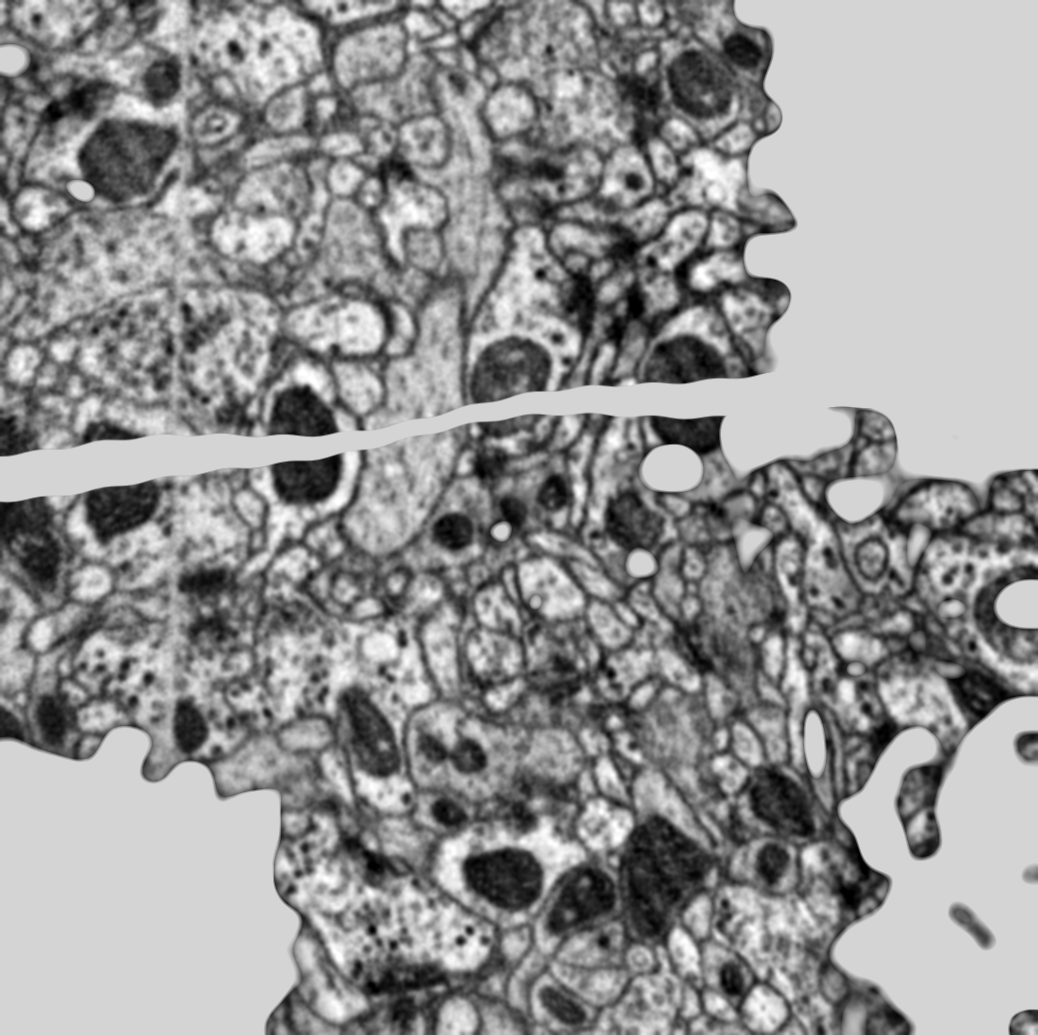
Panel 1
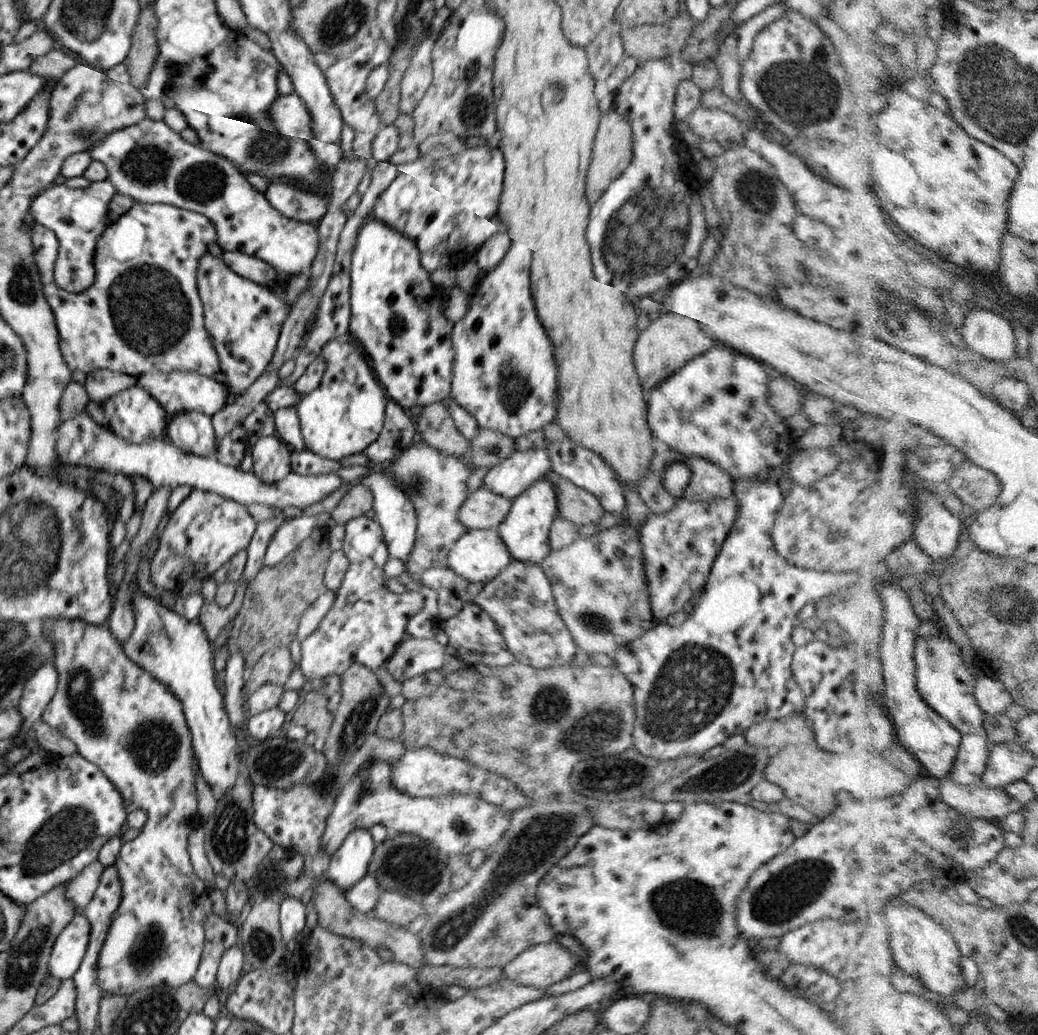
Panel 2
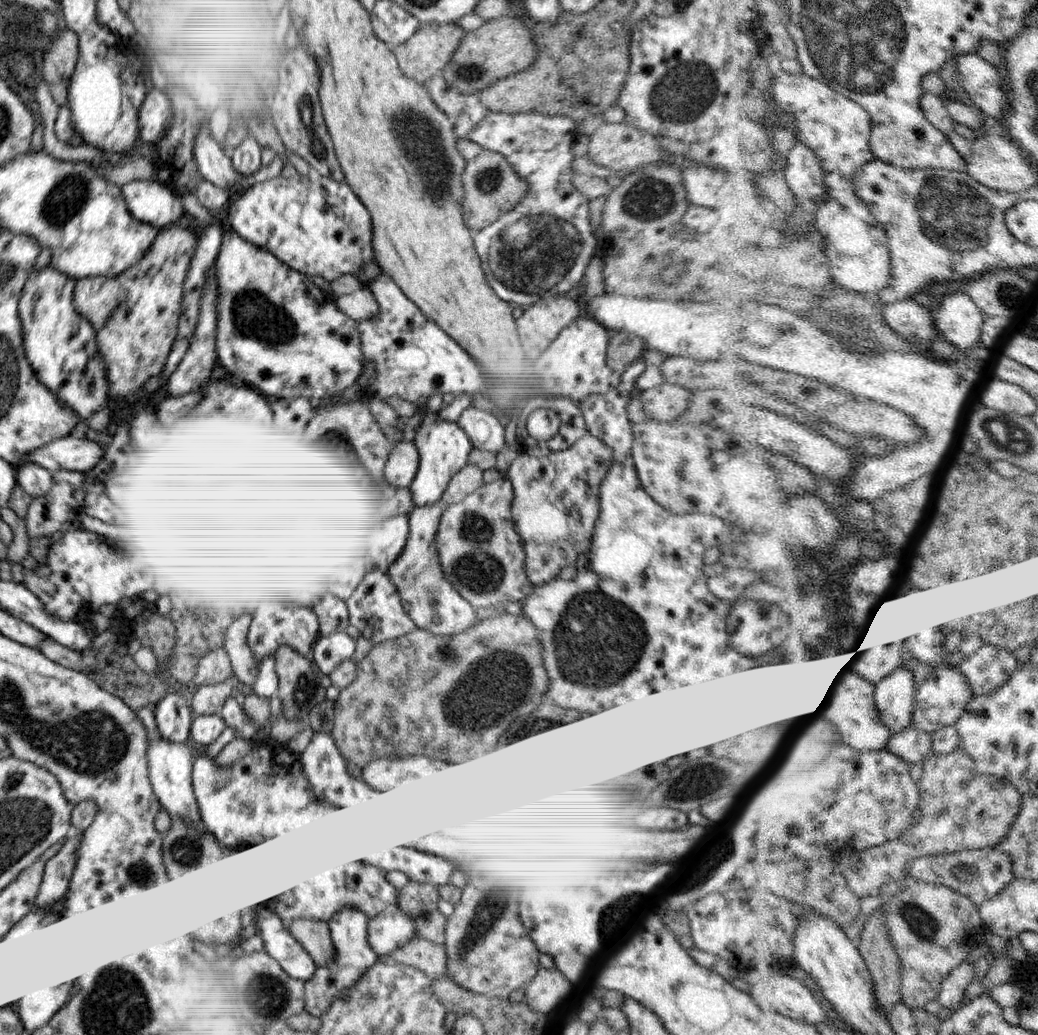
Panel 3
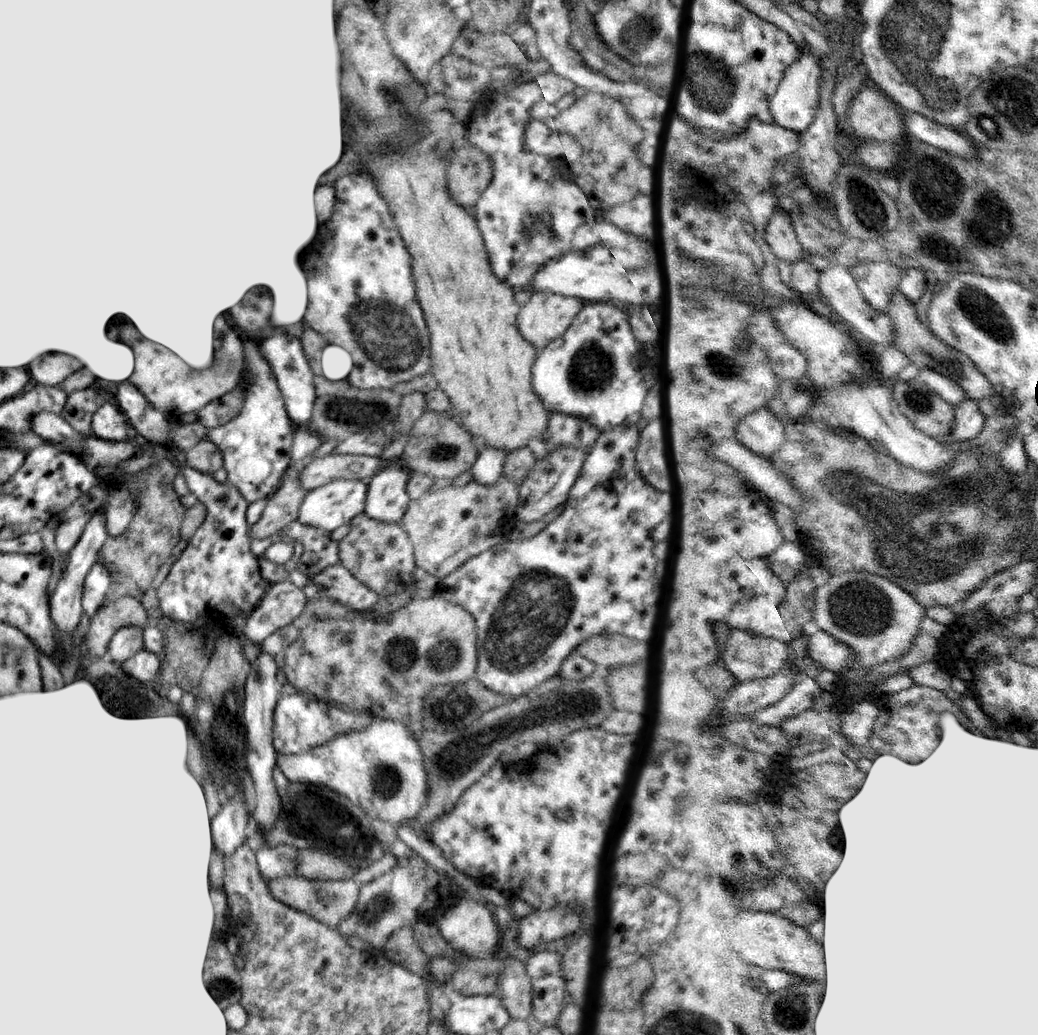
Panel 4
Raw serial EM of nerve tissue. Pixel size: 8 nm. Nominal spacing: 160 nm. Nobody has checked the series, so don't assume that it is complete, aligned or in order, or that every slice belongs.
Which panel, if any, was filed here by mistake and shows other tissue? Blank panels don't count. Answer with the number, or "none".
none

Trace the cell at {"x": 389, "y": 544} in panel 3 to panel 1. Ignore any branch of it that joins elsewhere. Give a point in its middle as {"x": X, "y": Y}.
{"x": 546, "y": 588}

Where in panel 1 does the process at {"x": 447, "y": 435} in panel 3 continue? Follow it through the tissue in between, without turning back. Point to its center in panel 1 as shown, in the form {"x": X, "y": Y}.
{"x": 491, "y": 605}

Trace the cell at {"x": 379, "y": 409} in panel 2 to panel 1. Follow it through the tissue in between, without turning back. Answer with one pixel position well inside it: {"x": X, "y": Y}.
{"x": 696, "y": 429}

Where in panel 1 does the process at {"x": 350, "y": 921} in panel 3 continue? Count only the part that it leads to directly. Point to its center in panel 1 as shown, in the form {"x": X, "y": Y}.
{"x": 608, "y": 777}

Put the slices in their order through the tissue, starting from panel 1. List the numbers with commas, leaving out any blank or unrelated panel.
1, 4, 2, 3

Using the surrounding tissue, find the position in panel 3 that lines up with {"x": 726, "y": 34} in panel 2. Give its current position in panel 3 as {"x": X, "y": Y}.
{"x": 609, "y": 64}

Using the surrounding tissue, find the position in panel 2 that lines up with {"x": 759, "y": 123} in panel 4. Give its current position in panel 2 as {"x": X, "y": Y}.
{"x": 983, "y": 242}

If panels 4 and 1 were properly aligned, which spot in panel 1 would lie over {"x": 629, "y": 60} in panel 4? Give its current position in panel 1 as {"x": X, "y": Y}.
{"x": 246, "y": 145}

